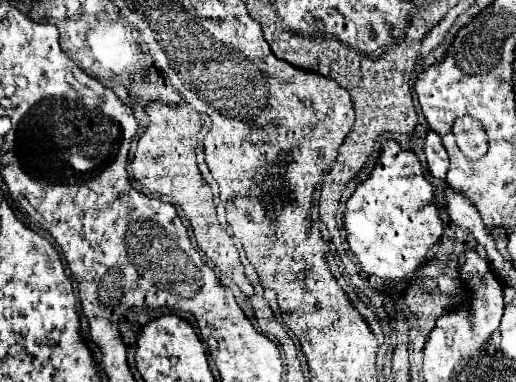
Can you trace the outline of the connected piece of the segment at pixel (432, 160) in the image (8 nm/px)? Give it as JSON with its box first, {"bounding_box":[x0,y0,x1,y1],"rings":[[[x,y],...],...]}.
{"bounding_box":[425,131,449,179],"rings":[[[429,131],[427,139],[425,139],[425,155],[427,155],[427,165],[429,165],[429,173],[433,177],[445,179],[445,173],[449,169],[449,159],[447,153],[441,145],[441,139],[437,133]]]}

